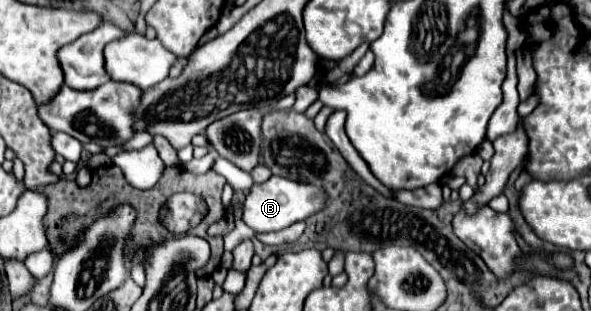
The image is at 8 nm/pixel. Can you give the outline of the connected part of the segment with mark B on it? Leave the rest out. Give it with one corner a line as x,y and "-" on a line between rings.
273,175
263,184
253,184
249,192
245,194
245,210
243,210
243,222
255,232
277,232
283,230
295,222
307,220
315,212
321,212
327,206
327,194
319,186
303,184
292,181
282,176

